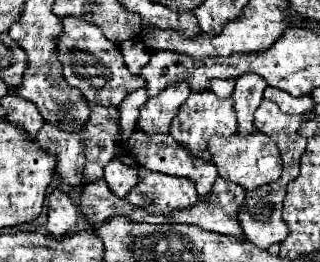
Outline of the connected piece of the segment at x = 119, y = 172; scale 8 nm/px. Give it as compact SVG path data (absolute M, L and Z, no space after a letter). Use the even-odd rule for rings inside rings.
M111 160L105 166L105 182L115 196L125 198L127 192L137 184L137 168L129 168L119 160Z

